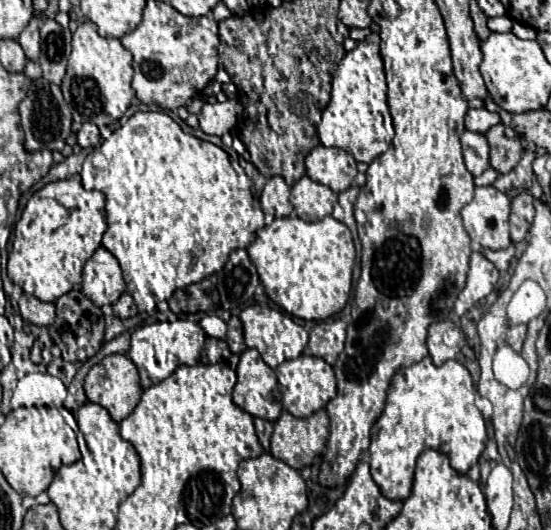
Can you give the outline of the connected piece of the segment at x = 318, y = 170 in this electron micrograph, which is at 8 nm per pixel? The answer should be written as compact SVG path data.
M317 145L307 155L305 167L307 175L313 181L331 187L335 193L345 191L357 175L357 161L353 159L353 155L337 147Z

